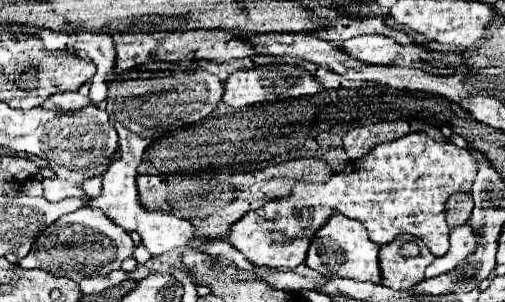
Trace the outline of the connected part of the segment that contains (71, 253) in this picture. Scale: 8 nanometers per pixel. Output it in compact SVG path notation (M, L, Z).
M85 205L71 215L59 217L51 227L47 227L19 265L25 269L45 269L59 277L81 281L85 277L109 275L113 269L119 269L123 259L133 255L133 249L133 239L125 229L105 217L101 209L91 209Z

